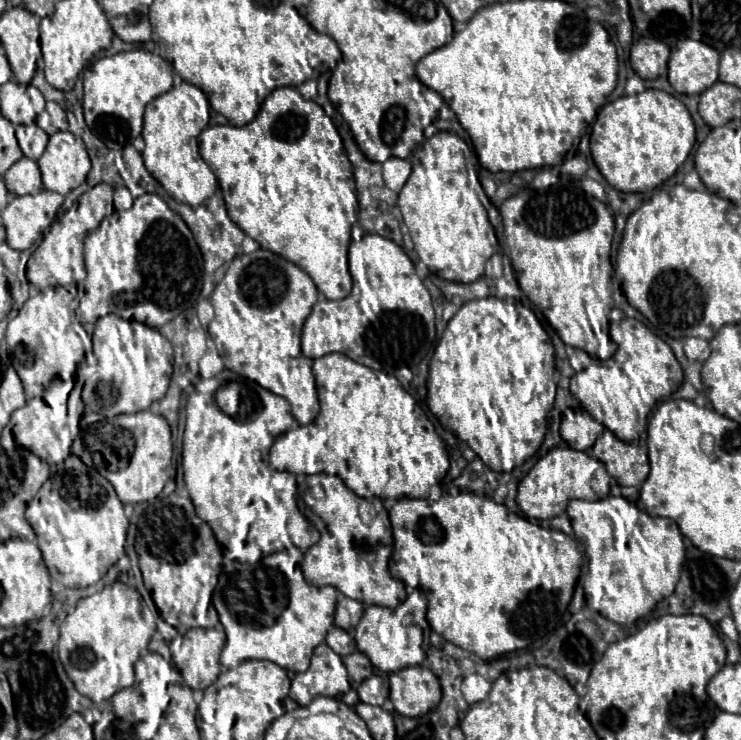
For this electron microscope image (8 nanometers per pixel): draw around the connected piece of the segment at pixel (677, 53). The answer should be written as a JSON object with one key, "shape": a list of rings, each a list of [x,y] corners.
{"shape":[[[680,40],[668,60],[670,86],[680,94],[700,94],[718,80],[718,52],[696,40]]]}

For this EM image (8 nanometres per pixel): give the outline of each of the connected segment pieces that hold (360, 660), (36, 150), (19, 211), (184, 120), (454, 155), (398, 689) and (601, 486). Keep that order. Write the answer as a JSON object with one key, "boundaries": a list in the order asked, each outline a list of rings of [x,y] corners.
{"boundaries":[[[[354,652],[354,654],[346,656],[346,658],[344,658],[344,666],[346,666],[350,678],[352,678],[356,684],[360,684],[362,680],[366,680],[368,676],[374,674],[374,668],[372,668],[370,660],[368,660],[362,652]]],[[[36,124],[16,126],[16,138],[18,138],[22,154],[32,160],[38,160],[48,144],[48,134],[40,130]]],[[[40,190],[30,196],[16,196],[2,212],[6,242],[10,248],[28,250],[38,244],[62,202],[64,196],[50,190]]],[[[182,82],[180,86],[154,98],[144,112],[142,128],[142,138],[146,142],[146,148],[142,152],[144,164],[170,196],[188,206],[200,206],[218,188],[214,172],[198,152],[198,134],[208,126],[208,114],[210,104],[206,96],[200,92],[200,88],[188,82]]],[[[438,132],[436,136],[428,138],[424,144],[414,148],[410,156],[412,174],[398,196],[398,208],[402,212],[404,224],[408,226],[414,250],[418,252],[420,261],[428,266],[431,274],[462,284],[478,280],[484,274],[484,264],[499,250],[494,228],[488,222],[487,209],[482,204],[489,202],[489,199],[480,183],[473,157],[476,157],[474,151],[462,138],[450,132]]],[[[408,666],[390,676],[390,700],[402,716],[424,716],[438,706],[442,688],[430,668]]],[[[554,448],[544,458],[540,458],[534,468],[518,486],[518,506],[525,516],[536,520],[548,520],[560,516],[572,498],[599,500],[610,493],[611,477],[604,464],[590,458],[586,452],[572,448]]]]}

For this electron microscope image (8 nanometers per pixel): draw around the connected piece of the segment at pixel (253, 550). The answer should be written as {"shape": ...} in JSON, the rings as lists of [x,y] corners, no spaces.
{"shape":[[[220,376],[208,380],[200,378],[186,402],[182,470],[184,470],[186,488],[196,506],[196,514],[210,524],[224,558],[254,564],[257,563],[258,558],[288,549],[293,545],[306,552],[312,544],[316,544],[316,540],[320,540],[320,534],[298,510],[296,476],[290,472],[278,472],[278,470],[272,472],[268,464],[268,448],[272,446],[276,436],[286,432],[294,422],[288,400],[272,394],[270,390],[250,380],[244,380],[240,410],[232,418],[216,406],[214,394],[220,386],[222,386]]]}

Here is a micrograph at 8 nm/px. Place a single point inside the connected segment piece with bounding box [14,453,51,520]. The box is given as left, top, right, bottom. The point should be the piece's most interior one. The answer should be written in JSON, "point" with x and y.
{"point":[37,471]}

